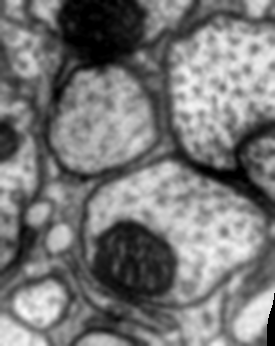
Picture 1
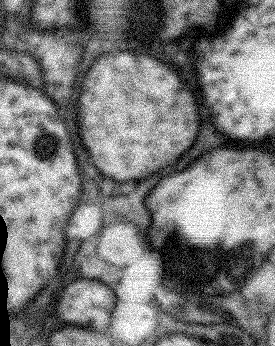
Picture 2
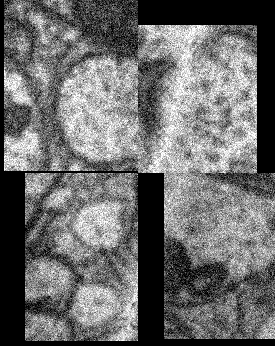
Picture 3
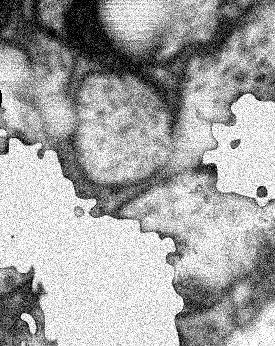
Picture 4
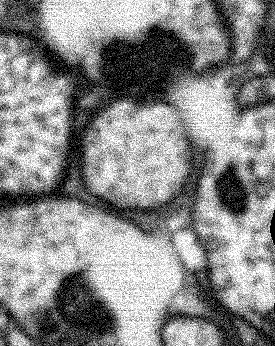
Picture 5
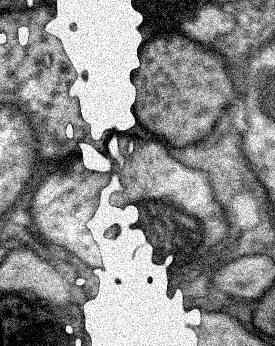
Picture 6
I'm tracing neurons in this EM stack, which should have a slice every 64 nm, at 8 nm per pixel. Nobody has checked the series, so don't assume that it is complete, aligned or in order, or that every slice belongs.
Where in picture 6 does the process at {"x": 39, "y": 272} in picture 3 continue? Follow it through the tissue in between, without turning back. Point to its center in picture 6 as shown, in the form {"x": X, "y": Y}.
{"x": 250, "y": 277}

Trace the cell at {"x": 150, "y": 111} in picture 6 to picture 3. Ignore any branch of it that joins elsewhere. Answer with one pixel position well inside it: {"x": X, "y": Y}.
{"x": 110, "y": 107}

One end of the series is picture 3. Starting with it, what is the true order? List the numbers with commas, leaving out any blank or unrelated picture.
3, 2, 4, 5, 1, 6

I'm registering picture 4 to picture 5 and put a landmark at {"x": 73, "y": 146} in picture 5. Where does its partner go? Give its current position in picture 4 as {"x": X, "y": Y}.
{"x": 175, "y": 120}

